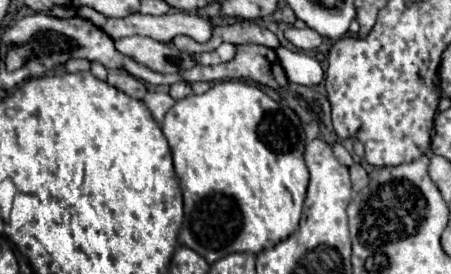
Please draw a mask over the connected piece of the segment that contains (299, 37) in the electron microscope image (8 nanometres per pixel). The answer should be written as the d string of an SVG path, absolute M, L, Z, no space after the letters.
M288 26L284 36L300 50L308 52L308 50L316 50L320 44L322 44L322 36L318 32L314 32L312 28L294 28L294 26Z

